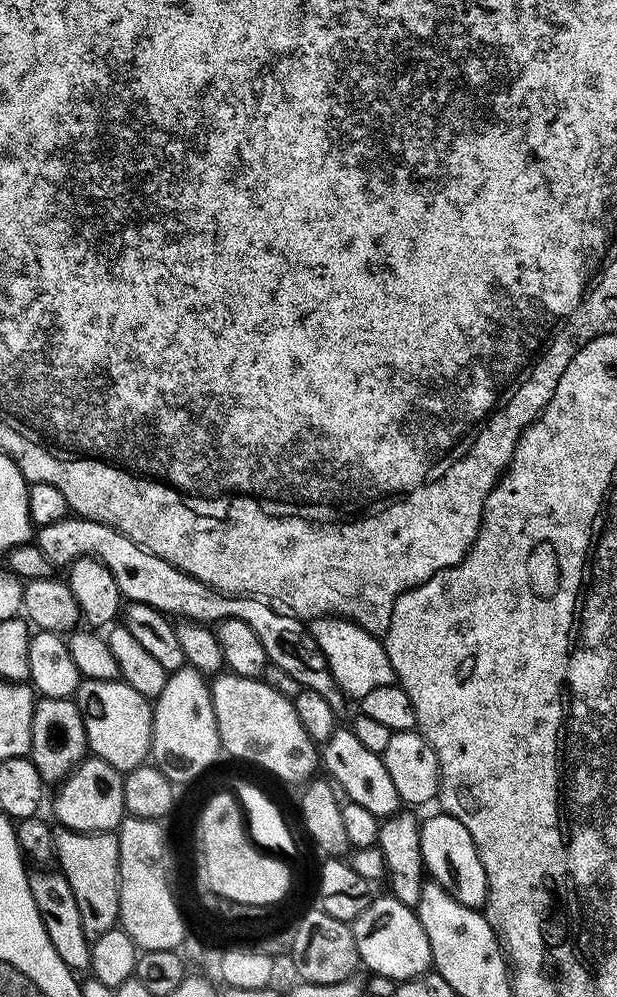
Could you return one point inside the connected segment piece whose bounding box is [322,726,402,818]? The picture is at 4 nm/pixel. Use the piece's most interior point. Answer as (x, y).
(363, 775)

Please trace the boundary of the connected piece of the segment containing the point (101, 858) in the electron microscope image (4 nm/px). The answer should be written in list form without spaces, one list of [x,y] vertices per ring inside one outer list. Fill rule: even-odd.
[[[61,827],[54,835],[54,846],[55,863],[66,882],[70,882],[74,902],[78,902],[78,914],[82,914],[82,930],[86,930],[89,938],[95,938],[117,927],[120,918],[120,859],[116,832],[76,832],[73,828]]]

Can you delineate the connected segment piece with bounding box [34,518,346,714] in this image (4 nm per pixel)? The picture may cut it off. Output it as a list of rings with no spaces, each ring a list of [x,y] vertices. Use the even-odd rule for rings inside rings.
[[[69,518],[45,528],[36,528],[34,543],[42,550],[42,554],[46,554],[48,563],[52,566],[67,566],[80,556],[92,556],[102,561],[110,574],[114,574],[114,582],[118,582],[118,590],[125,601],[145,604],[169,617],[194,624],[215,626],[222,620],[246,622],[246,626],[250,626],[250,630],[258,634],[258,642],[262,642],[262,650],[266,650],[270,664],[282,666],[282,670],[291,674],[301,688],[309,688],[314,690],[314,694],[322,694],[322,698],[330,702],[334,711],[343,713],[346,697],[334,682],[318,642],[299,616],[293,616],[291,612],[261,600],[259,596],[229,596],[227,592],[208,588],[190,574],[170,566],[170,562],[154,554],[145,552],[144,548],[133,540],[97,520]]]

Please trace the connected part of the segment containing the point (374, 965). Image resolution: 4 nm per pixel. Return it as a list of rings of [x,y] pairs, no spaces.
[[[390,894],[377,895],[358,914],[356,920],[351,921],[354,942],[358,946],[360,963],[367,971],[374,976],[385,976],[394,981],[409,980],[418,974],[429,971],[432,968],[432,951],[430,950],[430,938],[426,938],[426,930],[422,930],[422,922],[416,917],[415,911],[408,908],[398,898]]]

